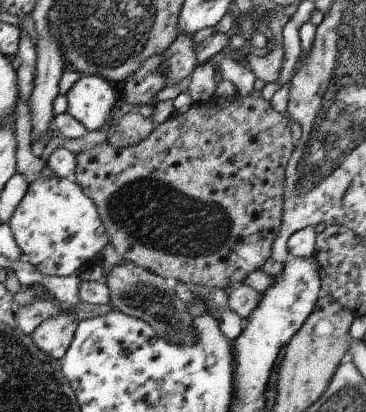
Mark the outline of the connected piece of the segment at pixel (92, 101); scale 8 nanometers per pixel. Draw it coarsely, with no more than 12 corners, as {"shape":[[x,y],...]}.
{"shape":[[83,75],[65,94],[87,131],[105,129],[120,99],[106,77]]}

